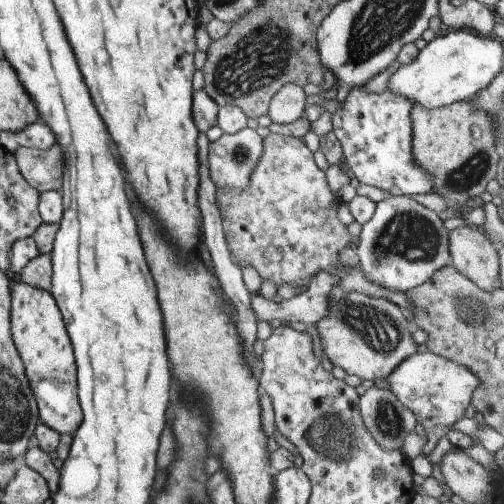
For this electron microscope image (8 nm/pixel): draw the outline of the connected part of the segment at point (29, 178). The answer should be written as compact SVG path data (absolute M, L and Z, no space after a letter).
M53 143L47 150L17 147L12 152L21 176L39 192L59 191L62 183L62 150Z

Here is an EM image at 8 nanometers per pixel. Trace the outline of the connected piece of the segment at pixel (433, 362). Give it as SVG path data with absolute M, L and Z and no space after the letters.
M429 351L415 353L402 360L382 380L387 382L387 390L413 413L416 422L423 427L426 442L420 452L424 455L433 450L439 438L445 436L456 420L464 417L464 410L480 383L479 379L464 366Z

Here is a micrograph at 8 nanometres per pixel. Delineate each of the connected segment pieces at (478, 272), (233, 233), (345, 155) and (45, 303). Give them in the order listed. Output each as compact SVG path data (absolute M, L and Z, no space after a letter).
M465 225L448 231L449 264L484 291L499 285L496 251L481 229Z
M269 133L262 140L262 153L250 174L248 187L242 191L230 189L217 194L219 210L223 218L223 232L232 261L237 265L251 265L263 281L279 285L307 285L308 280L319 271L329 273L333 285L345 292L360 292L372 297L381 297L395 303L403 312L412 313L410 301L403 293L377 286L366 280L358 266L352 270L342 268L337 262L337 252L354 241L347 233L346 226L336 216L337 197L329 190L325 175L313 161L313 153L302 139L295 136Z
M364 86L351 89L340 101L341 109L331 114L330 119L332 132L340 142L342 158L348 166L348 174L359 183L381 188L392 196L431 193L430 175L412 161L412 104L390 91L367 93Z
M23 281L11 288L10 337L34 394L40 422L59 435L71 435L81 422L81 410L75 390L75 364L66 326L49 291Z

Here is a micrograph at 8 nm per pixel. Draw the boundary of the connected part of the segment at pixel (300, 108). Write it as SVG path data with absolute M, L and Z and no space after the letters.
M295 83L284 84L270 100L267 115L272 122L293 123L304 112L305 94Z

